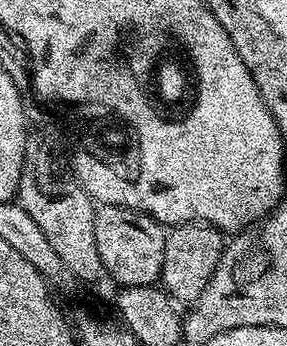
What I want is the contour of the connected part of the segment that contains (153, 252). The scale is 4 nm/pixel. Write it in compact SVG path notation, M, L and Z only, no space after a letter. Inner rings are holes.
M115 204L101 205L94 213L96 250L100 250L103 273L115 280L115 285L131 288L141 284L159 283L164 262L164 242L167 229L148 214Z

